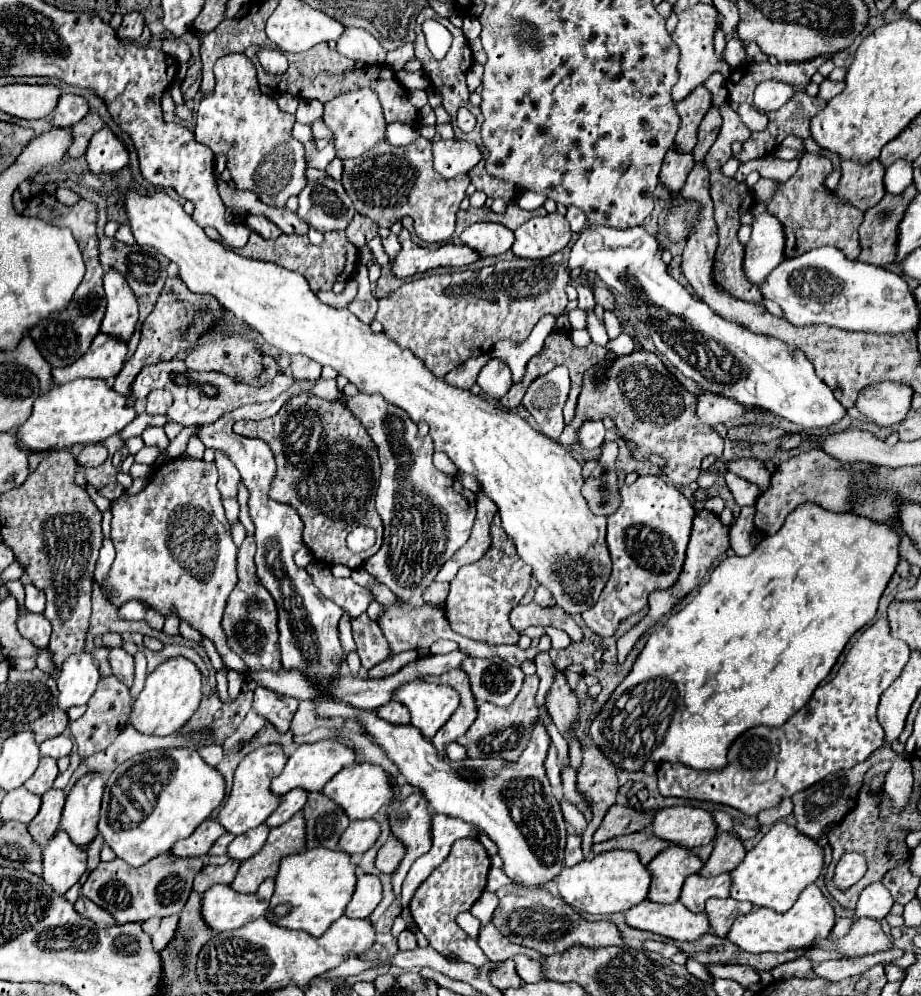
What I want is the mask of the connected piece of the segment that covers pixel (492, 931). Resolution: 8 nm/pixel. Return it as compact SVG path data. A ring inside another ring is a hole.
M490 921L488 925L480 927L480 933L476 937L478 947L484 951L484 955L490 961L504 961L504 959L512 959L516 953L528 953L530 957L536 957L538 961L542 959L540 953L532 953L532 949L524 949L522 945L516 945L512 941L508 941Z

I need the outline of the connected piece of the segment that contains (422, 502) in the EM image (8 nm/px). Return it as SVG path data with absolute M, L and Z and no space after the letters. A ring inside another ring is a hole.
M342 393L336 401L368 431L382 463L376 511L384 521L384 543L362 567L402 601L424 605L424 589L470 537L476 519L476 493L466 491L458 477L448 477L432 465L432 437L426 435L420 439L416 423L404 409L390 405L378 393L356 393L354 397Z

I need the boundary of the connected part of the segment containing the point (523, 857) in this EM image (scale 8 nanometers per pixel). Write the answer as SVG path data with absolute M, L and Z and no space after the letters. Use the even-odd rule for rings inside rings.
M336 701L314 703L316 715L320 717L356 721L360 727L364 727L368 735L398 765L406 781L422 791L430 811L474 823L482 833L486 833L498 847L502 871L514 883L524 887L544 887L560 873L564 863L566 825L558 799L552 795L550 781L544 773L550 737L542 723L534 723L530 743L518 763L508 765L506 761L496 759L450 761L440 757L436 747L420 737L420 731L412 725L388 725L376 717L376 711L358 711L350 705L336 705Z

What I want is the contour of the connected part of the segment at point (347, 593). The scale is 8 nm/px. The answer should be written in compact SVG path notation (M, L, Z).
M312 561L306 567L306 571L312 577L318 591L324 597L328 597L330 601L334 601L344 613L348 613L350 619L362 615L368 609L370 601L374 599L366 587L356 585L350 577L348 579L336 579L330 573L330 567L324 565L322 561Z

